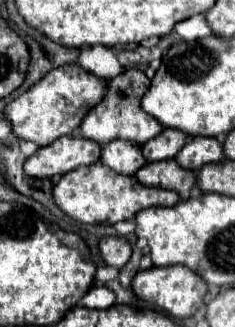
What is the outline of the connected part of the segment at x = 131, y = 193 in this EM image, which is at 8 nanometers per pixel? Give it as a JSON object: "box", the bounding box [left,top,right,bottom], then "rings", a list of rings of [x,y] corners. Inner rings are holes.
{"box":[52,164,178,224],"rings":[[[92,164],[84,168],[76,168],[60,178],[60,182],[52,190],[52,198],[56,206],[68,214],[70,218],[84,222],[84,224],[116,224],[122,220],[132,220],[136,212],[150,208],[150,206],[164,206],[170,208],[178,202],[178,194],[172,190],[162,190],[162,188],[146,188],[136,182],[132,176],[122,176],[116,174],[114,170],[102,166],[102,164]]]}

